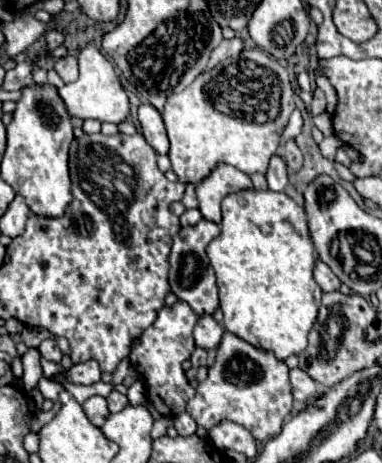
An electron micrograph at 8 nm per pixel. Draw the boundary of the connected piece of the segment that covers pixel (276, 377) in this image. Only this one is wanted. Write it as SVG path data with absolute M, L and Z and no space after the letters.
M225 331L217 347L215 363L209 375L199 383L195 397L187 403L187 413L199 427L211 429L217 421L233 421L243 425L255 439L267 441L281 433L285 417L293 411L293 395L289 385L289 367L271 351L263 351Z

